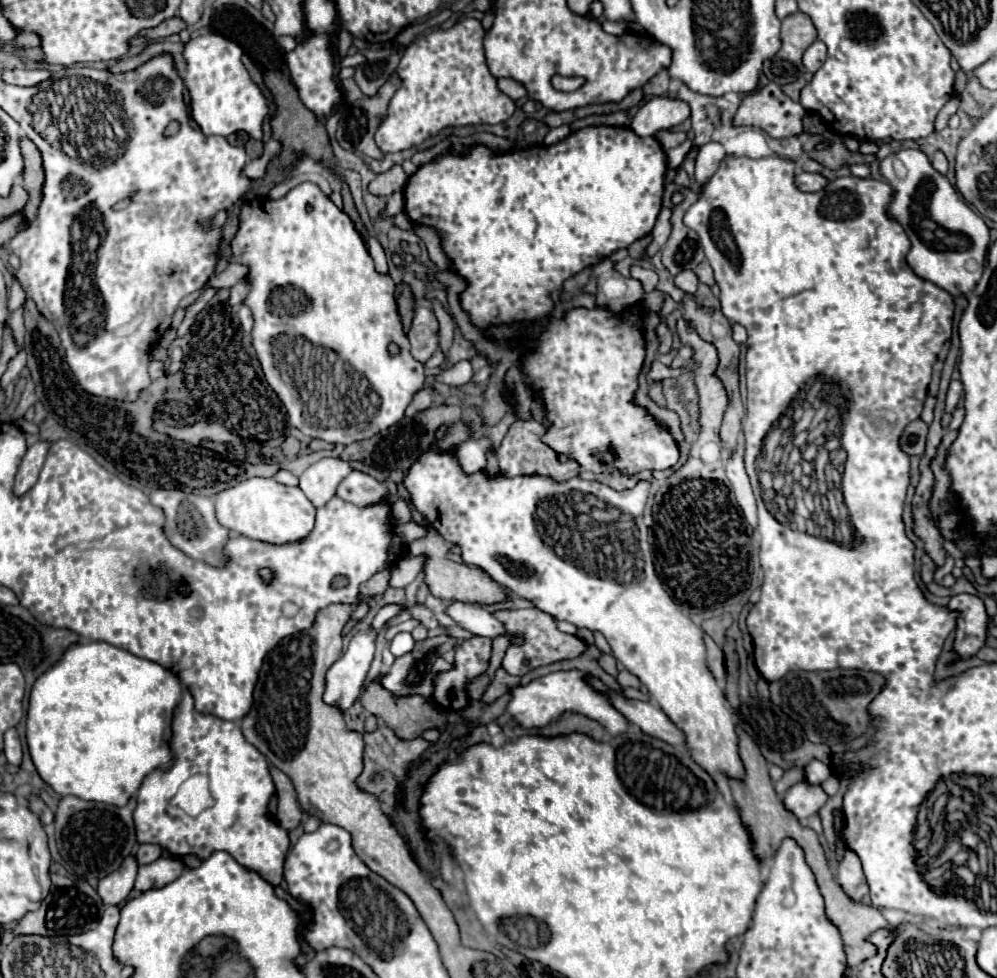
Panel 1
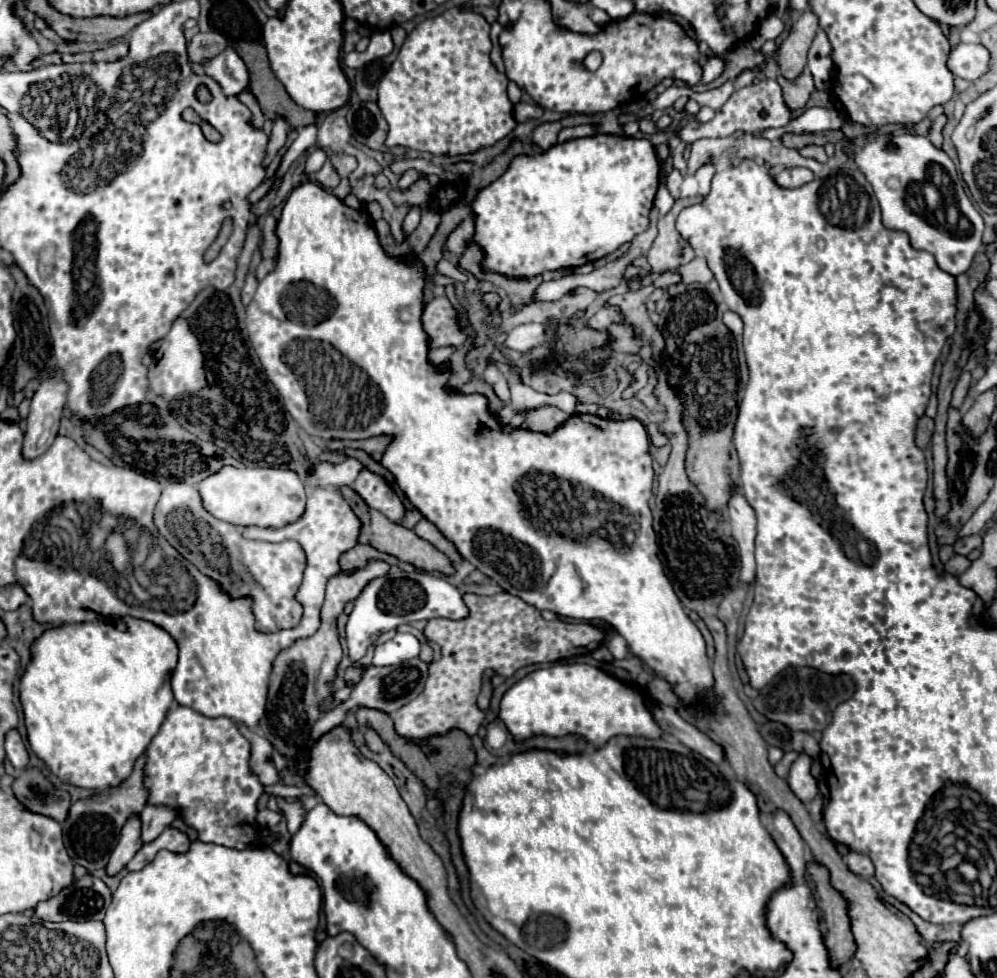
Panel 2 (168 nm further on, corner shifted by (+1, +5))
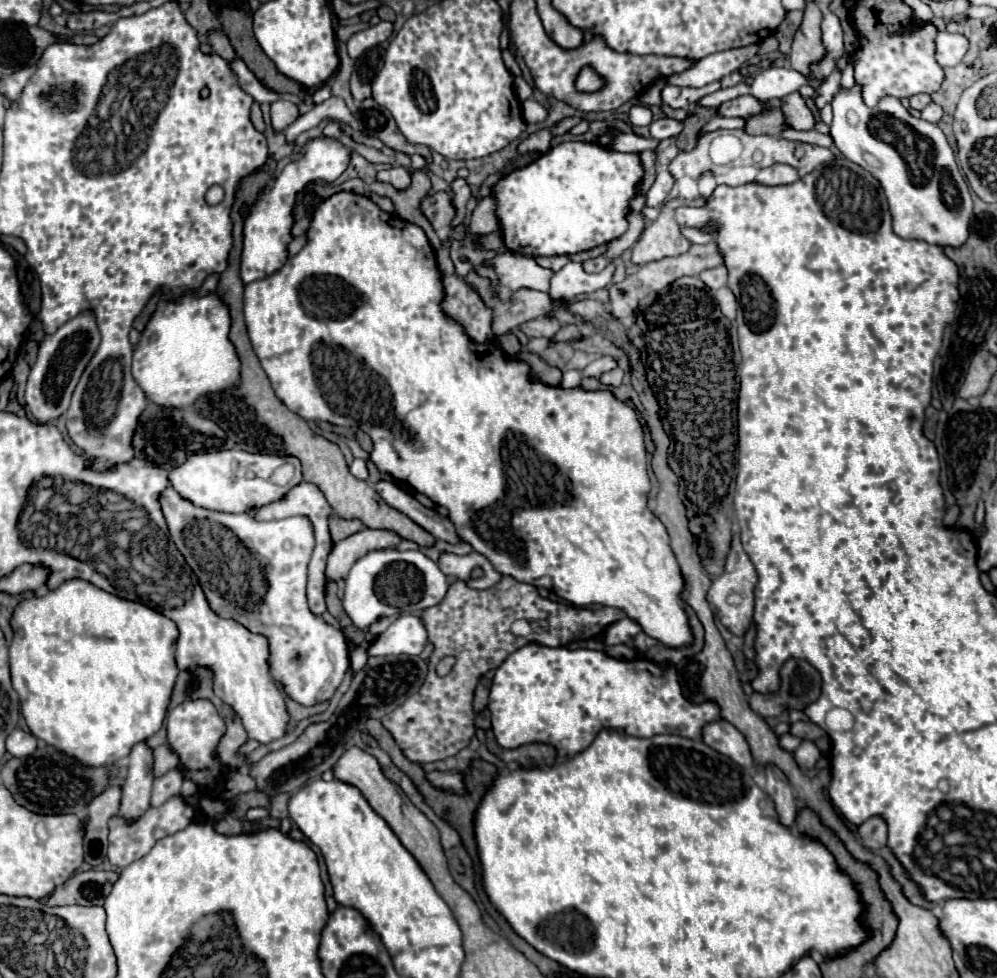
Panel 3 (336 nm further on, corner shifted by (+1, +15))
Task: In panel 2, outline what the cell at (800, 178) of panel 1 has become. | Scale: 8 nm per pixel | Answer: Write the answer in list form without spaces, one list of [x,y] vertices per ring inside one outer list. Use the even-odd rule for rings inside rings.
[[[786,168],[774,176],[776,184],[782,188],[798,188],[814,180],[814,174],[808,168]]]

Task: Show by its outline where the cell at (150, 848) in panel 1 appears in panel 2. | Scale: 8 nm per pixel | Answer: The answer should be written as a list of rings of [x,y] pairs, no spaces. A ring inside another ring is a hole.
[[[146,806],[140,812],[142,822],[142,842],[154,842],[162,830],[176,818],[176,812],[172,808],[164,806]]]

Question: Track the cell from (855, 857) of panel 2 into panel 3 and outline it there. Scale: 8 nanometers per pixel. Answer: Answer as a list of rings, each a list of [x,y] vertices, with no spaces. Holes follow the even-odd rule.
[[[872,816],[872,820],[866,820],[864,824],[858,826],[858,836],[862,840],[862,844],[870,850],[878,850],[880,846],[886,844],[886,836],[888,836],[888,826],[884,824],[884,818],[880,816]]]

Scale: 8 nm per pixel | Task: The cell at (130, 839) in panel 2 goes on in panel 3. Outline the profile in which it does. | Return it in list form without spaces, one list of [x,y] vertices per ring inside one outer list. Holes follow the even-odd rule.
[[[140,742],[130,752],[130,768],[128,778],[122,786],[122,806],[120,816],[128,820],[136,820],[150,808],[150,792],[152,792],[152,748],[146,742]]]

